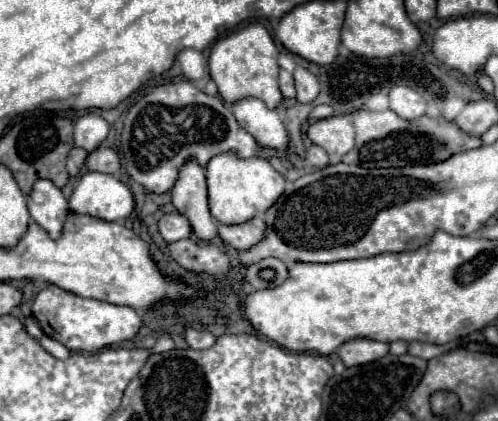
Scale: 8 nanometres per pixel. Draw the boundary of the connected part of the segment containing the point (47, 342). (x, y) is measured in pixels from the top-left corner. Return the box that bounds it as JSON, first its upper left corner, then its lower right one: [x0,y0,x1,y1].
[38,335,70,359]

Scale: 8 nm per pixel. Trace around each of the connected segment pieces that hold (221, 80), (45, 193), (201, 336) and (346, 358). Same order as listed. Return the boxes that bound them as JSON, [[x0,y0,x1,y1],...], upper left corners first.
[[210,23,282,109],[28,179,68,239],[186,331,216,349],[338,339,388,367]]

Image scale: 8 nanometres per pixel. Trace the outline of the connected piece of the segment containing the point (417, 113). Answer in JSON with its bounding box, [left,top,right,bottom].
[390,85,426,121]

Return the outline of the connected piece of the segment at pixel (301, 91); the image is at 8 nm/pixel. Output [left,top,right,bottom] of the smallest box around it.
[294,67,320,103]

